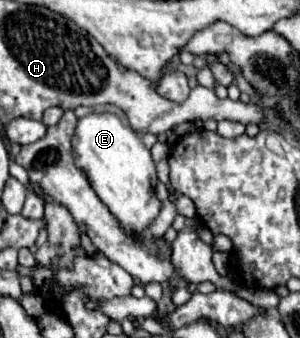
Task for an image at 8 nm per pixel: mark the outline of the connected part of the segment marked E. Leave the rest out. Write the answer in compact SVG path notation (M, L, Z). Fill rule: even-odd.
M92 112L78 120L72 136L72 154L76 166L86 174L94 192L120 220L122 228L126 232L144 232L162 206L154 194L154 186L158 184L156 168L140 134L112 112Z

